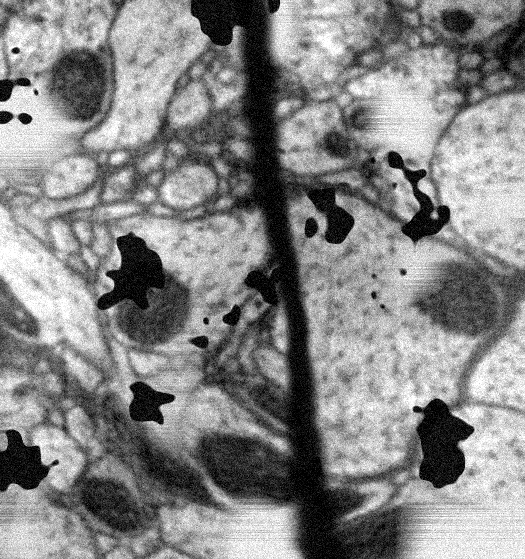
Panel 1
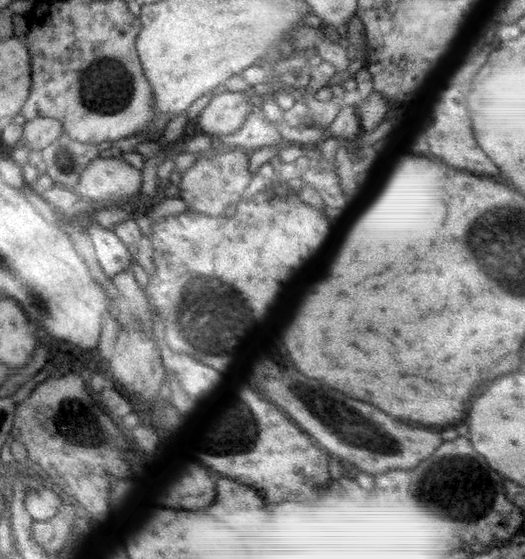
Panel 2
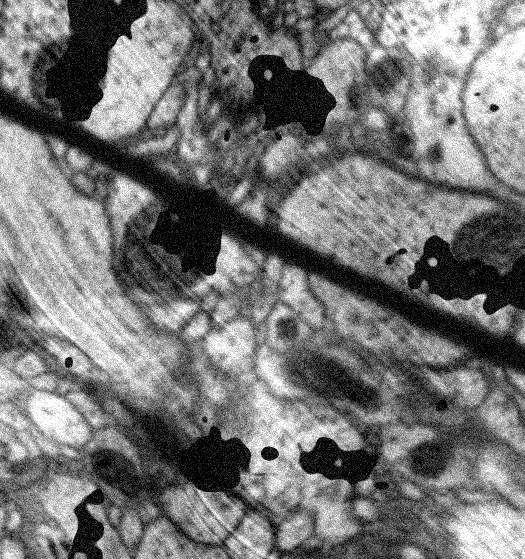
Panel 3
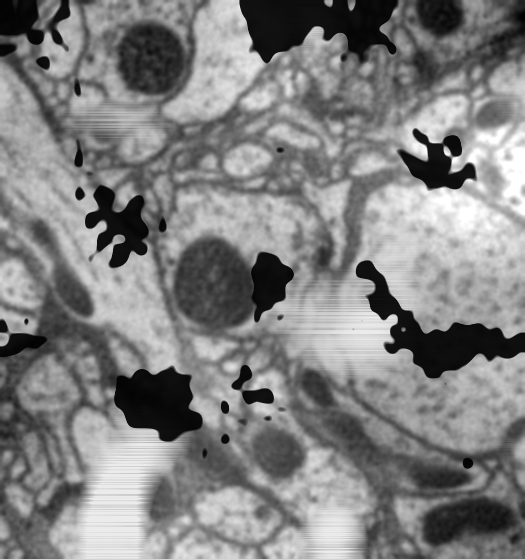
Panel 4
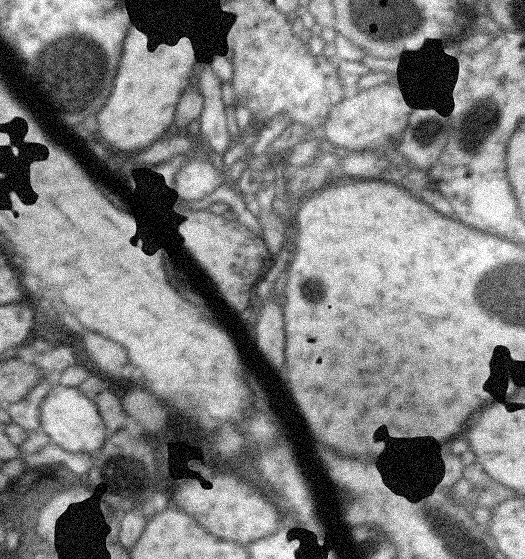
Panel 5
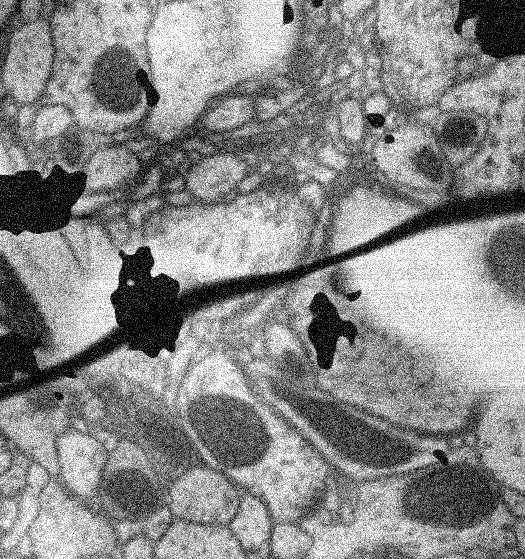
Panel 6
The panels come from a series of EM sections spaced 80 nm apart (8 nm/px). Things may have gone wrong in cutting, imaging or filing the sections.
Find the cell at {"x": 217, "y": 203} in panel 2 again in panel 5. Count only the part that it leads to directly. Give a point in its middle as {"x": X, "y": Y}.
{"x": 197, "y": 179}

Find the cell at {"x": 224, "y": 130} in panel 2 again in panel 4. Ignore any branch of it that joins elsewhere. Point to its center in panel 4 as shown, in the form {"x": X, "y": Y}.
{"x": 259, "y": 99}

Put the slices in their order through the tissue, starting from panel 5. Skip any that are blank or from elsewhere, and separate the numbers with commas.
5, 3, 4, 1, 6, 2

